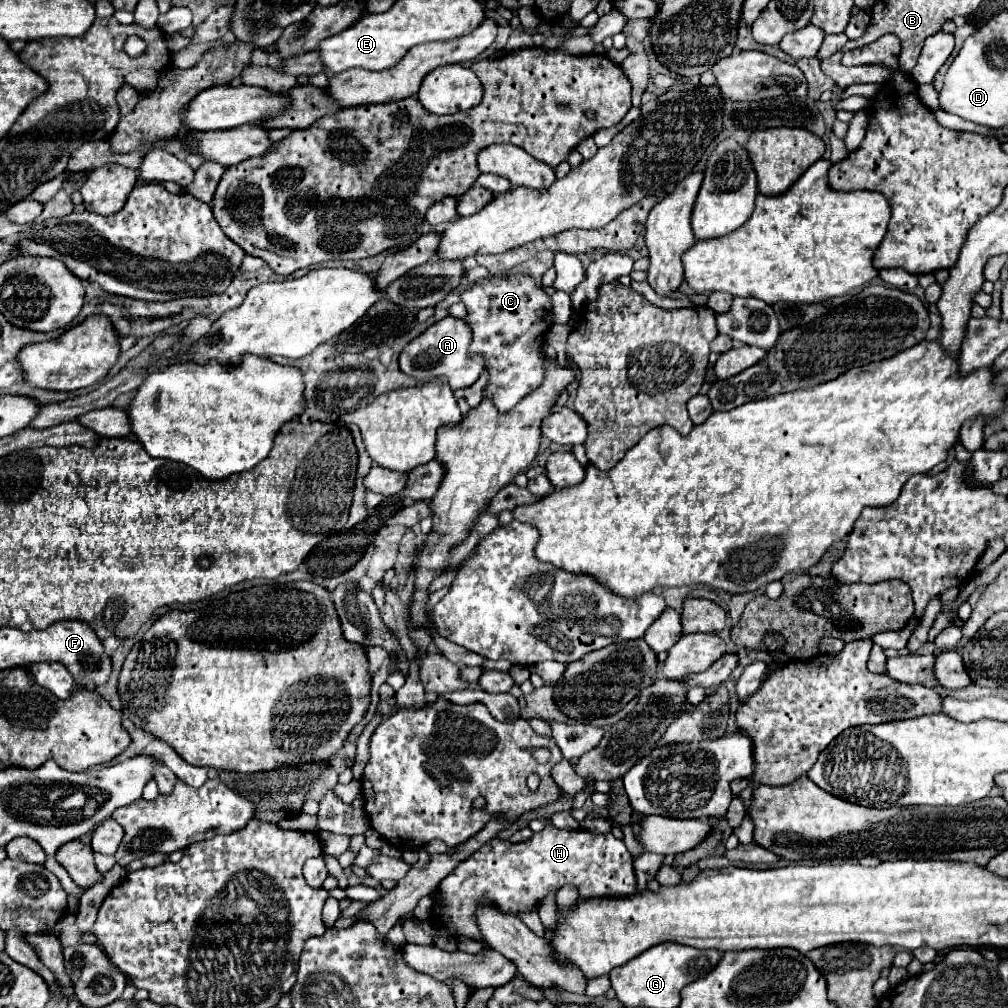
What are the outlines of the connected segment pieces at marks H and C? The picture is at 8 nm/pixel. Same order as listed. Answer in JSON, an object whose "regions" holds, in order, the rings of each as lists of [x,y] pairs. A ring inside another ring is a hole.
{"regions":[[[[548,822],[542,832],[534,834],[530,840],[520,842],[520,844],[512,844],[512,842],[506,842],[506,840],[492,838],[480,850],[476,850],[470,858],[460,862],[450,872],[450,876],[440,882],[438,894],[434,896],[432,922],[436,926],[440,926],[440,920],[442,920],[444,928],[448,928],[456,934],[466,934],[470,938],[480,938],[478,928],[476,928],[476,918],[474,918],[476,900],[480,896],[488,896],[504,912],[518,914],[518,912],[532,910],[534,906],[538,906],[538,902],[548,892],[556,892],[560,886],[564,886],[568,882],[578,888],[580,898],[612,896],[612,894],[622,896],[622,894],[628,894],[628,892],[636,892],[636,874],[634,874],[632,862],[634,862],[634,858],[628,852],[628,848],[624,846],[624,842],[614,838],[610,832],[608,834],[596,834],[596,832],[590,832],[590,830],[558,830],[556,826],[552,826]]],[[[528,274],[512,278],[496,276],[484,284],[478,284],[462,292],[462,302],[468,308],[464,322],[472,328],[472,354],[484,354],[486,368],[490,370],[490,382],[484,388],[484,396],[492,398],[500,410],[513,408],[526,392],[532,392],[542,384],[542,342],[536,340],[550,328],[550,296]]]]}

